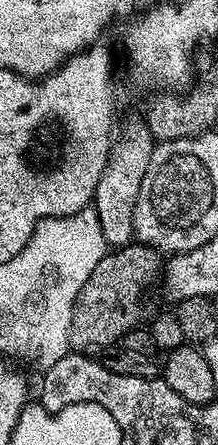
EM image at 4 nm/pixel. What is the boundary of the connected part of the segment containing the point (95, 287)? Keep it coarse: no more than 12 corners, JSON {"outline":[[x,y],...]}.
{"outline":[[158,249],[110,250],[74,303],[70,346],[98,354],[142,321]]}

